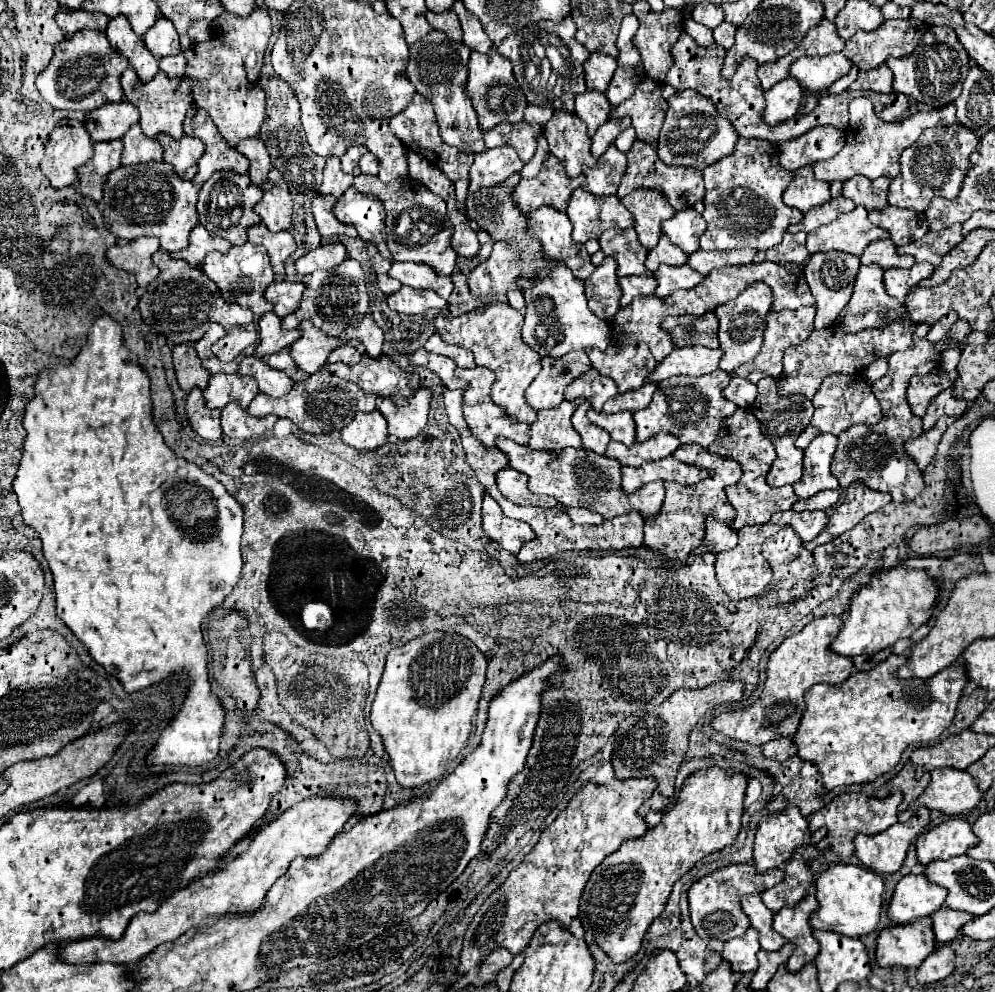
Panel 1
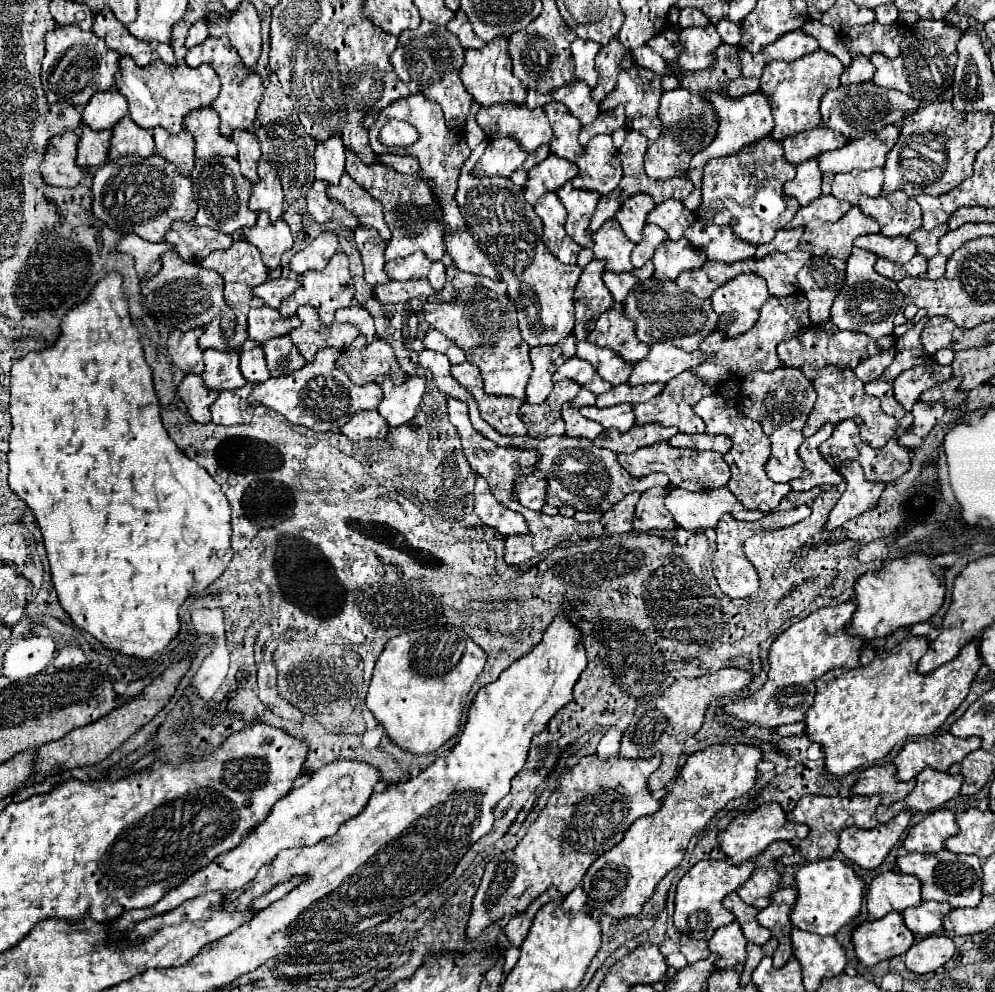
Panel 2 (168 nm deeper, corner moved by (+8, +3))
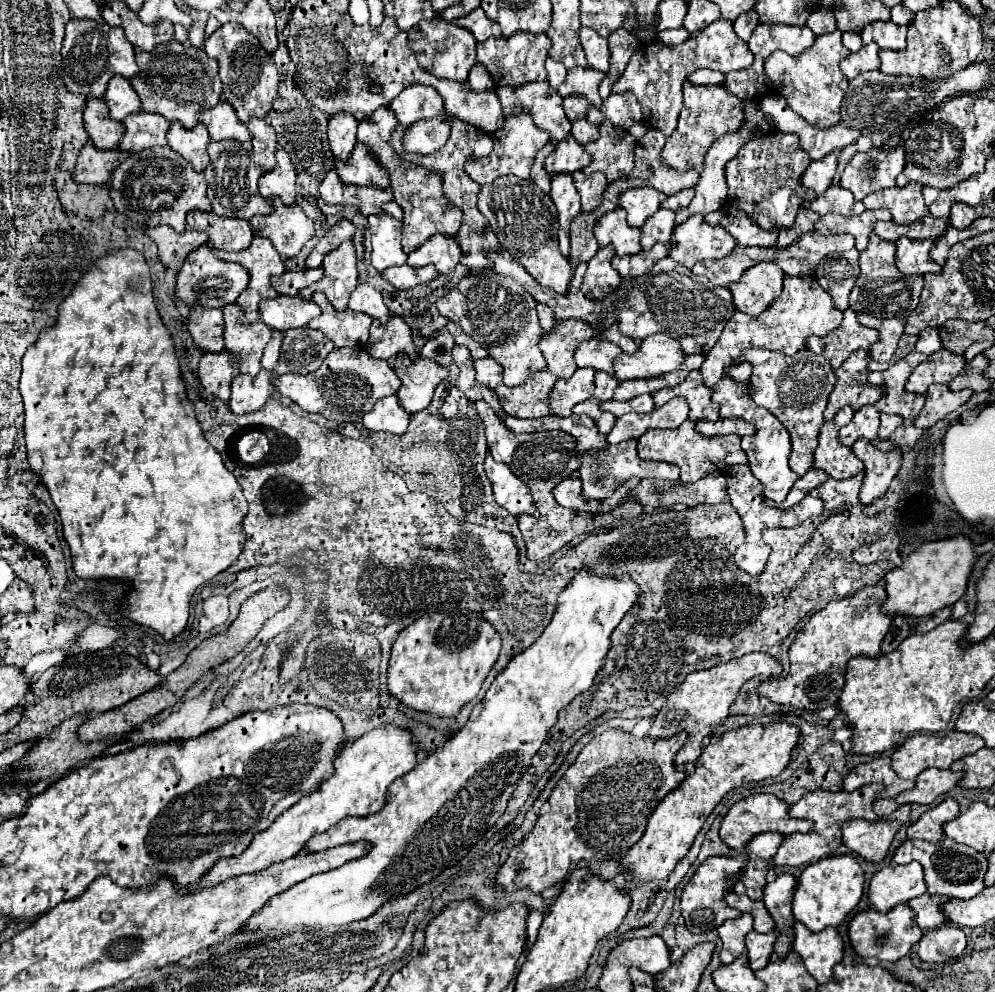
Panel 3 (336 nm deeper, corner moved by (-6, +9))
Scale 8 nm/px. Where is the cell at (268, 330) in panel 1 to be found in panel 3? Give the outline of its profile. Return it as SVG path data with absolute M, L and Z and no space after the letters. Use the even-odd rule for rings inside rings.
M278 296L260 302L260 316L270 328L284 332L290 328L302 328L312 318L320 316L320 306L300 296Z

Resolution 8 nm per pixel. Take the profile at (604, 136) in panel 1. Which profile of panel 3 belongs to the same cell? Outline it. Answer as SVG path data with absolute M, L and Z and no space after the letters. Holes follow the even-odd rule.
M620 92L620 94L610 94L602 102L600 108L594 108L590 104L586 118L592 124L602 124L604 120L610 120L612 124L628 130L634 122L642 120L642 110L640 110L640 104L632 92Z

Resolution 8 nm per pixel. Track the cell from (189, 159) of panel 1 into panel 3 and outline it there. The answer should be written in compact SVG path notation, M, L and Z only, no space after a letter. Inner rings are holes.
M172 122L168 130L168 146L180 152L196 172L202 172L208 166L208 130L204 124L196 124L192 130L186 130L180 122Z

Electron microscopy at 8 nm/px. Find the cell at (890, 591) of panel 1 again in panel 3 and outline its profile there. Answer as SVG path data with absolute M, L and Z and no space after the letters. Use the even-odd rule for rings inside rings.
M952 536L952 538L942 538L936 542L928 542L922 544L918 550L914 550L912 554L908 554L902 562L902 566L886 572L886 592L888 592L888 600L884 602L884 612L888 614L908 614L908 616L928 616L940 608L952 606L956 600L960 600L966 592L968 586L968 578L974 570L976 564L976 550L972 540L968 540L966 536Z

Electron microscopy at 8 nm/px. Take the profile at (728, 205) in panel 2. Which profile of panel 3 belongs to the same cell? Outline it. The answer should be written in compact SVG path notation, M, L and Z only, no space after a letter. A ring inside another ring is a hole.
M772 132L764 138L756 138L726 164L728 202L744 210L760 228L784 228L792 226L798 208L814 200L812 190L800 184L802 172L808 168L810 156L798 144L794 134Z

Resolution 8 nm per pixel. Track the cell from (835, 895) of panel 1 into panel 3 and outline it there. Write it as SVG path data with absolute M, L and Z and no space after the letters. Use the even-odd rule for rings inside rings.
M850 854L842 856L828 856L810 864L802 876L798 878L794 900L792 900L792 914L798 922L808 926L814 932L824 930L826 926L838 926L860 902L864 892L864 872L860 864Z

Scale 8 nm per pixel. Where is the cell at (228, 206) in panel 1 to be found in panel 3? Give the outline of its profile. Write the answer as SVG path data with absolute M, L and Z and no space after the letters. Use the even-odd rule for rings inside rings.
M220 140L208 144L210 164L204 170L208 182L208 198L218 216L250 220L254 214L272 212L272 204L258 192L258 178L264 174L262 168L252 160L252 144L238 140Z

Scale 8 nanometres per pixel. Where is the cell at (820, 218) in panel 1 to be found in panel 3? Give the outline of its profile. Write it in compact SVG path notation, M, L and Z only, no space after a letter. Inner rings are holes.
M830 186L824 196L818 196L816 200L812 200L808 204L810 210L814 210L816 214L824 216L828 212L834 214L842 214L842 216L858 216L864 212L864 204L858 202L852 192L844 190L842 186Z

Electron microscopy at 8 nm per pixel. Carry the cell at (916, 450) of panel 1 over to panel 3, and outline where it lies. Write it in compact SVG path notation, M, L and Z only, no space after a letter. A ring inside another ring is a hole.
M932 384L926 392L926 404L924 410L920 412L920 416L916 418L916 428L930 428L934 426L938 420L942 420L946 414L950 414L952 410L960 408L964 402L968 402L968 398L974 392L968 390L960 390L960 392L952 392L948 386L944 384Z

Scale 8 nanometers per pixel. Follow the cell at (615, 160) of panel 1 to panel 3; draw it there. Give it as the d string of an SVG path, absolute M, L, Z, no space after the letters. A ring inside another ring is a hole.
M602 122L600 138L584 146L592 156L592 162L584 168L584 174L604 172L608 182L628 176L634 168L634 146L636 140L628 130L616 128L612 122Z

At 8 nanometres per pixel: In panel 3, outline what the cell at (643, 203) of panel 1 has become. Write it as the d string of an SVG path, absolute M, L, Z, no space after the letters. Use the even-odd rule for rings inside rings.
M632 188L632 190L626 190L620 200L618 200L618 206L624 208L628 212L628 224L630 226L636 226L640 228L644 224L644 220L648 216L652 216L660 204L666 200L666 196L658 190L652 190L652 188Z

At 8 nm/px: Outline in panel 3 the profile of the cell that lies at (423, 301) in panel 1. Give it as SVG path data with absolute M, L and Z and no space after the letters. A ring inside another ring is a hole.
M404 264L404 266L386 268L382 272L382 276L390 284L394 284L398 290L406 290L406 288L412 288L412 286L418 286L418 284L434 280L438 276L438 272L436 272L436 268L432 268L432 264L428 264L424 268L412 268L408 264Z

